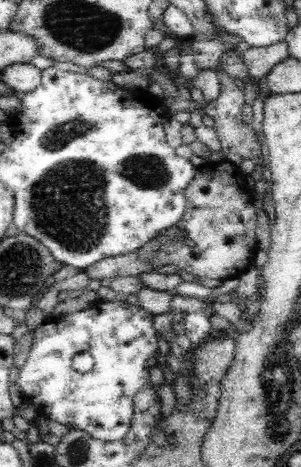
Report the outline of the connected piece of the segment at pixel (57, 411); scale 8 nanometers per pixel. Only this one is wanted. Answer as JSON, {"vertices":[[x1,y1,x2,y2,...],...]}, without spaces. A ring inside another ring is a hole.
{"vertices":[[98,299,94,304,81,311,58,317,46,317,44,323,33,333,34,339,32,340,27,359,23,362,22,367,19,368,17,384,20,386,21,393,23,396,30,398,32,403,41,410,44,416,66,427,82,429,90,437,102,442,112,442,122,439,131,427,131,417,134,415,135,392,150,380,150,369,156,367,156,364,158,364,160,354,158,353,158,337,156,336,156,328,154,328,154,317,154,314,149,313,139,306,128,306,126,302,117,299,112,301],[78,353,90,353,94,358,94,365,90,372,81,373,72,368,72,358,74,355,78,355]]}

